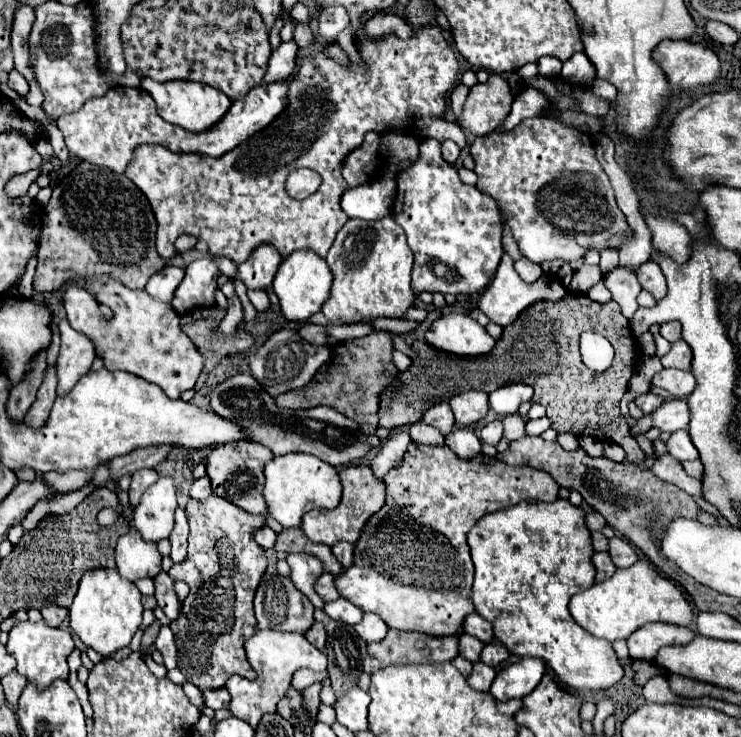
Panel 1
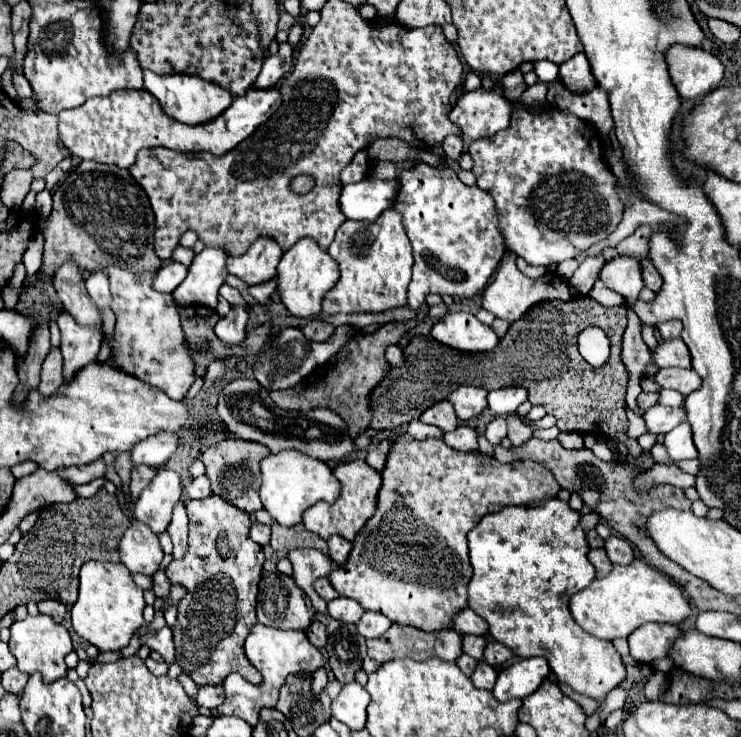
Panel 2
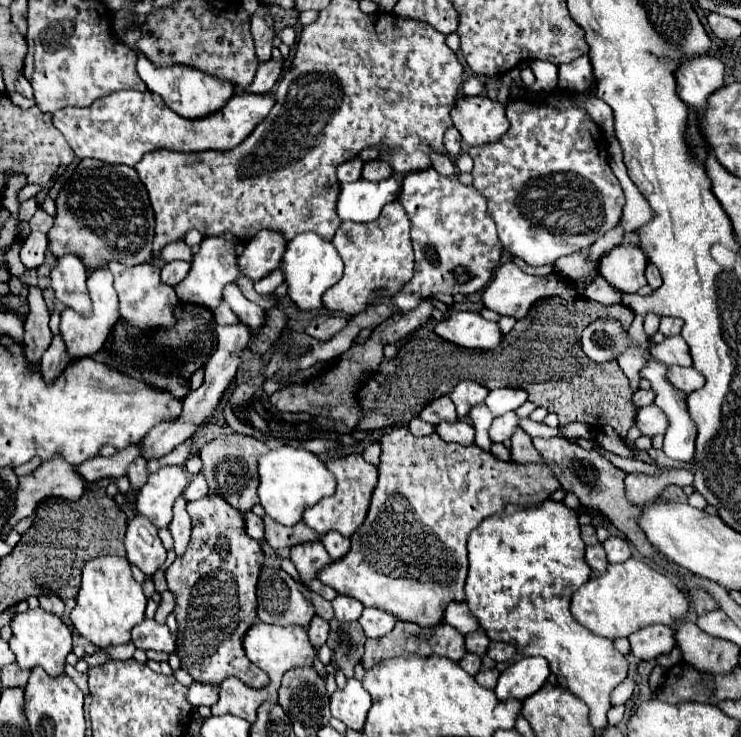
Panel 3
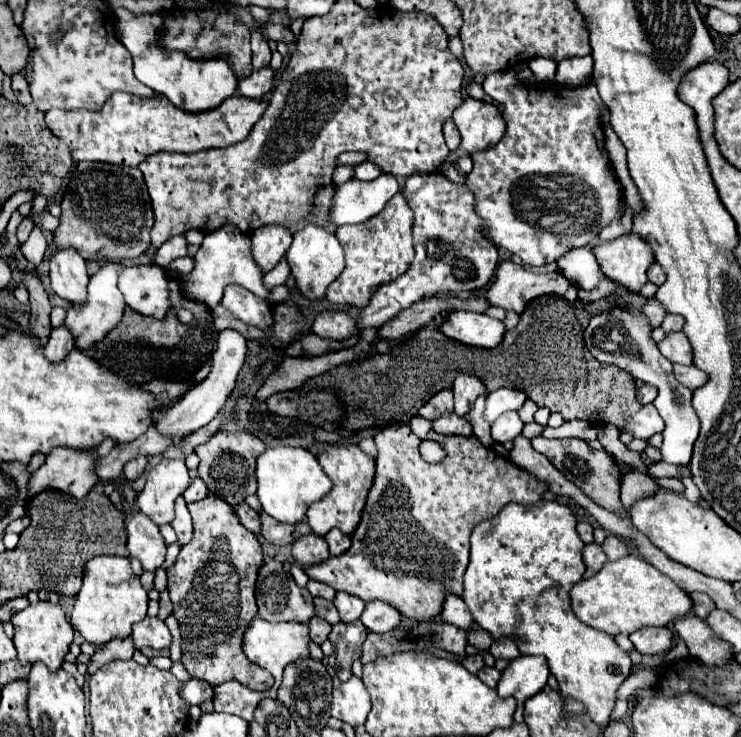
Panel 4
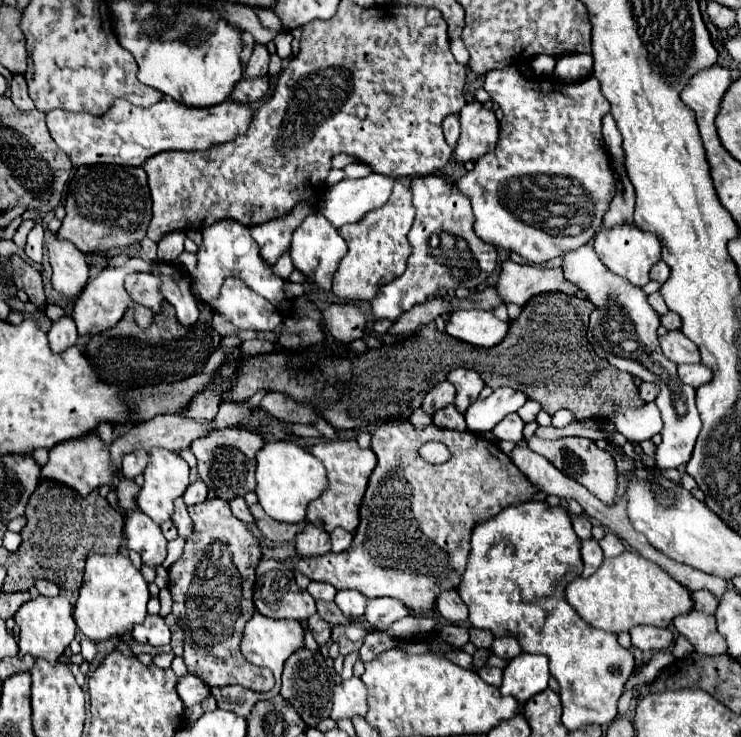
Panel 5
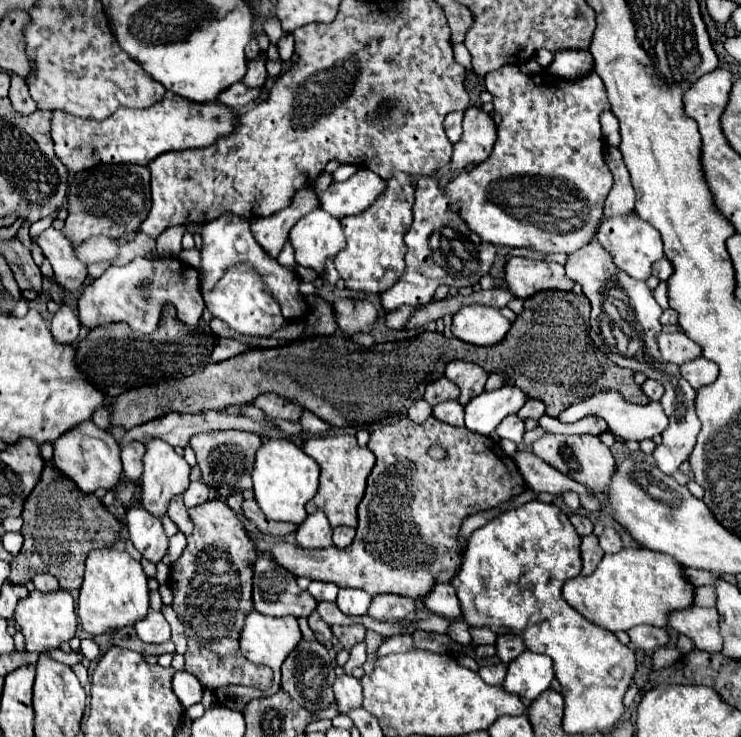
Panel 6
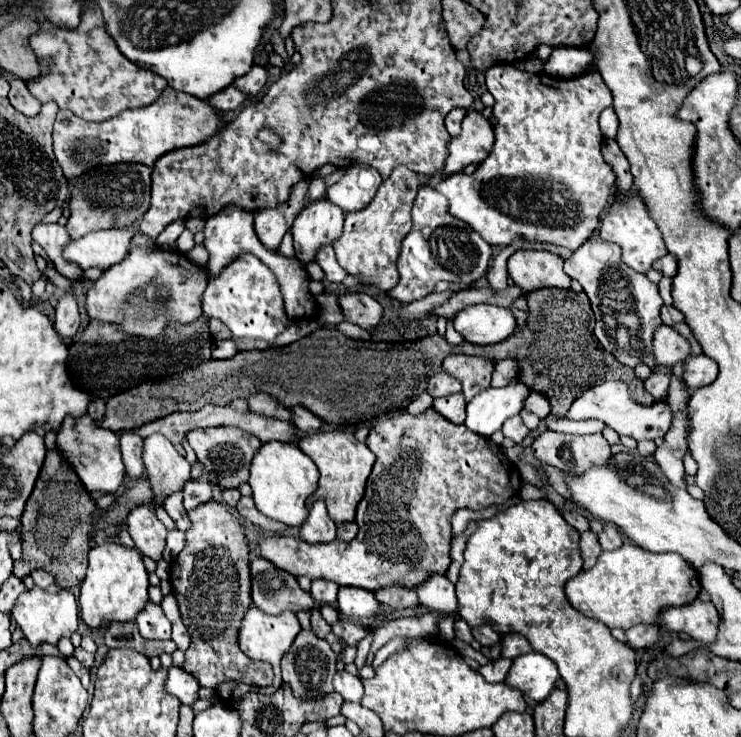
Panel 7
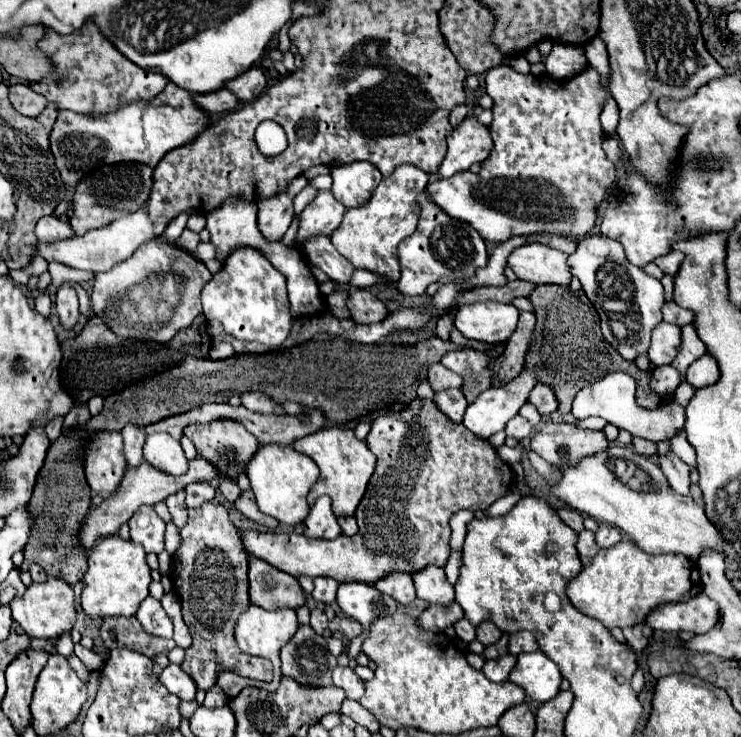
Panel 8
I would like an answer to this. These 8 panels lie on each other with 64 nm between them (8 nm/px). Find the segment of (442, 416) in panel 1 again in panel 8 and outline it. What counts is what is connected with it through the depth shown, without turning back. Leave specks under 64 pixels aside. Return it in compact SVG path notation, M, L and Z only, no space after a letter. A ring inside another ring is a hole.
M440 362L432 364L428 368L428 380L432 384L434 390L442 390L442 388L460 388L462 386L462 376L454 374L452 370L446 370Z

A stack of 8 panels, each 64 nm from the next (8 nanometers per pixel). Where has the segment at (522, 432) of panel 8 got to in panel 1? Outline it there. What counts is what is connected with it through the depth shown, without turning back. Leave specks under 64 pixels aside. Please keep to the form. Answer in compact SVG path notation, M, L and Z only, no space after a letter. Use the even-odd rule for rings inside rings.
M492 420L490 424L486 424L486 426L482 428L480 438L482 438L482 442L488 442L488 444L496 446L496 444L498 444L498 440L502 438L502 432L504 432L502 420Z

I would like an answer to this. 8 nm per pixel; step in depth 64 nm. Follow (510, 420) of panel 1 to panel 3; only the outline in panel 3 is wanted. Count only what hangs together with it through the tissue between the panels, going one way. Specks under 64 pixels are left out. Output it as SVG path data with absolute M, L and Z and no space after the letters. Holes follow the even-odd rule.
M518 428L512 436L512 460L514 462L534 462L534 464L540 464L540 466L546 466L542 456L538 454L538 450L532 446L532 438L522 430Z

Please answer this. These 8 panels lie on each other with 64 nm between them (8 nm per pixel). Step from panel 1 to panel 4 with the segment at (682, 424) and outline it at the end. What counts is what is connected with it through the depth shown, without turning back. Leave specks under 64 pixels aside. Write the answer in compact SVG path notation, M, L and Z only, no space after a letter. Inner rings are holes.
M646 404L634 416L630 416L626 420L626 424L624 424L622 430L628 432L628 434L632 434L634 438L648 440L656 432L662 432L664 430L664 422L662 422L656 406L654 404Z

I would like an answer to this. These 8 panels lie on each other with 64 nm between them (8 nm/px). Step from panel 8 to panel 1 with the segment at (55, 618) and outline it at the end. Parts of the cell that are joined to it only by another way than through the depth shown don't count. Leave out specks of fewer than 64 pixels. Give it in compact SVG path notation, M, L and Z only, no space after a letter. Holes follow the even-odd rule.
M28 620L26 622L18 622L10 630L10 638L8 638L6 648L18 662L16 670L22 676L26 676L30 682L36 682L40 690L50 686L58 678L64 678L64 680L68 678L70 670L68 670L66 658L74 650L74 642L72 642L70 632L66 632L66 630L52 628L44 620L40 620L40 622L28 622Z

